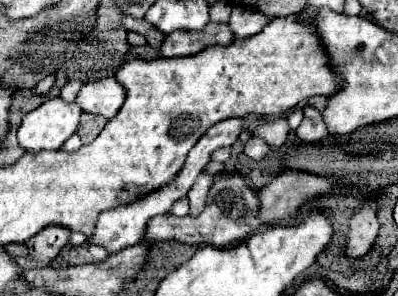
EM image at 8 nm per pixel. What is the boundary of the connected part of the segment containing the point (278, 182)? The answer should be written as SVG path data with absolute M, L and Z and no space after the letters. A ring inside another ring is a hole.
M283 170L279 172L265 188L257 190L259 198L259 220L267 226L285 224L299 206L305 202L305 198L315 198L331 190L331 184L325 176L299 172L299 170ZM307 188L307 196L305 196Z

